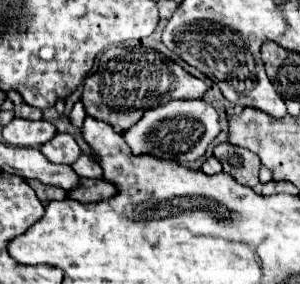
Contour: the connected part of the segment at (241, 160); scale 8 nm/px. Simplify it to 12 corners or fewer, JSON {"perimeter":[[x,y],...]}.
{"perimeter":[[218,144],[214,156],[238,184],[258,184],[260,160],[254,152]]}

